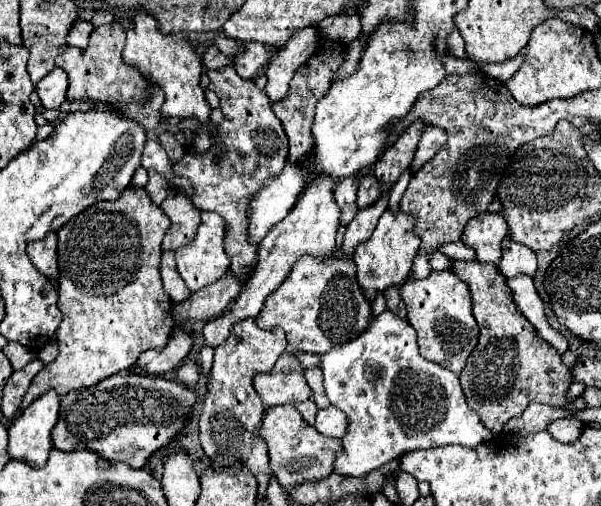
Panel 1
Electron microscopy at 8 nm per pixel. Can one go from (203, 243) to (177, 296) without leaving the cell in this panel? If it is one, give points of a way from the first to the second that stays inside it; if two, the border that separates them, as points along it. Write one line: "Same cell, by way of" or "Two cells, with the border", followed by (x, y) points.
Two cells, with the border (175, 251), (175, 259), (178, 272), (180, 273), (182, 280), (186, 283), (186, 286), (190, 289), (191, 293)

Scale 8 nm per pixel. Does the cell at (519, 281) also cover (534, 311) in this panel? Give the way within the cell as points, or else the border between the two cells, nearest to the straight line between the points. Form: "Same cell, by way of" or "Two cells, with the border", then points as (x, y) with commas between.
Same cell, by way of (528, 296)

